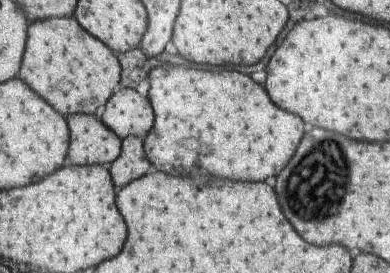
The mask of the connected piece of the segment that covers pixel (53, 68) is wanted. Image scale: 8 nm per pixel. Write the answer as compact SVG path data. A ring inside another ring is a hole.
M74 17L34 21L27 29L22 65L24 69L20 69L20 77L24 77L40 97L52 101L64 116L94 116L98 107L106 105L115 95L122 77L115 51L98 41L97 37L92 37Z

